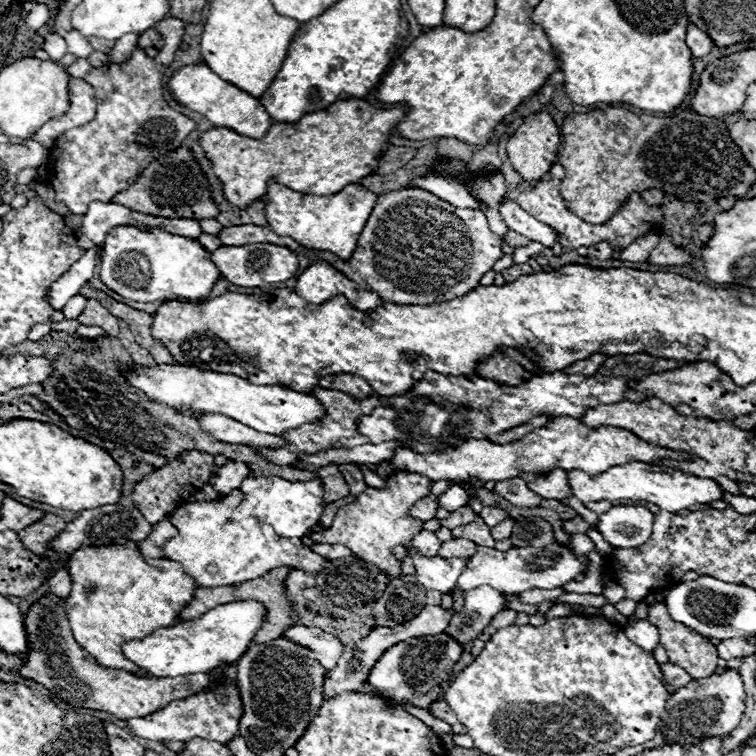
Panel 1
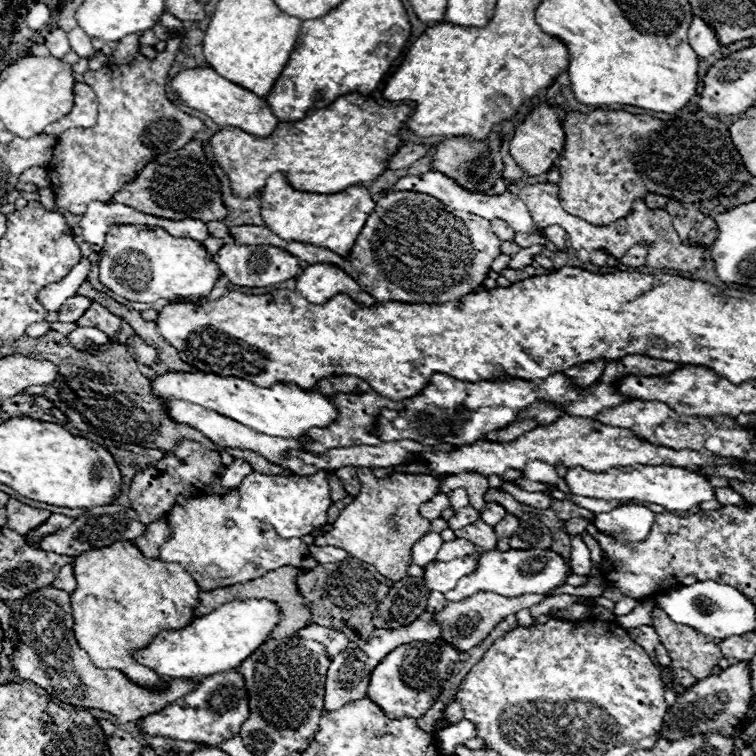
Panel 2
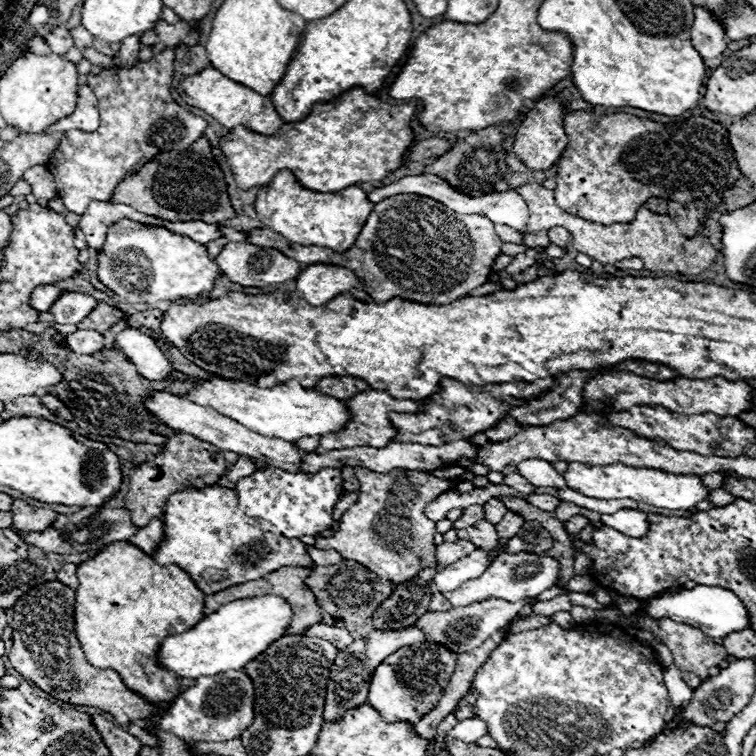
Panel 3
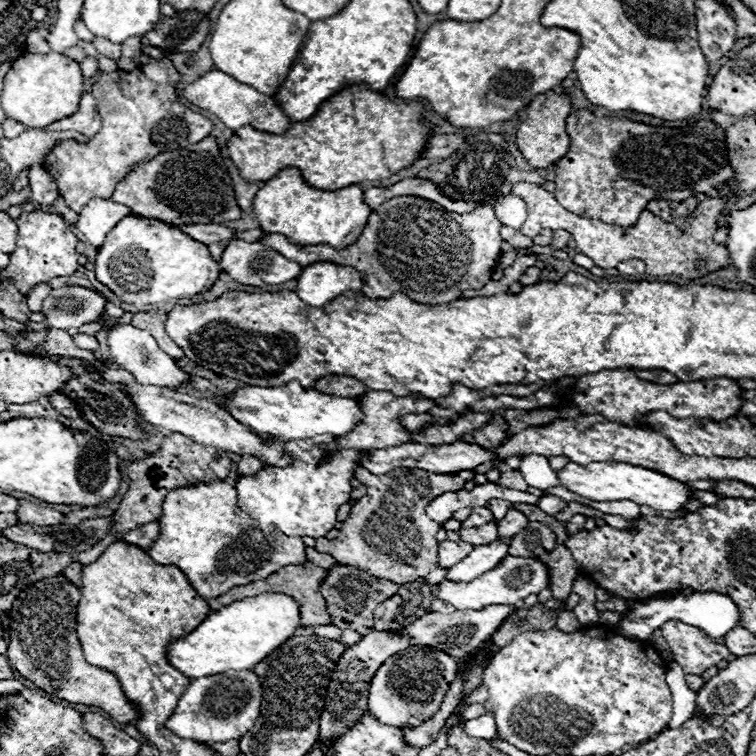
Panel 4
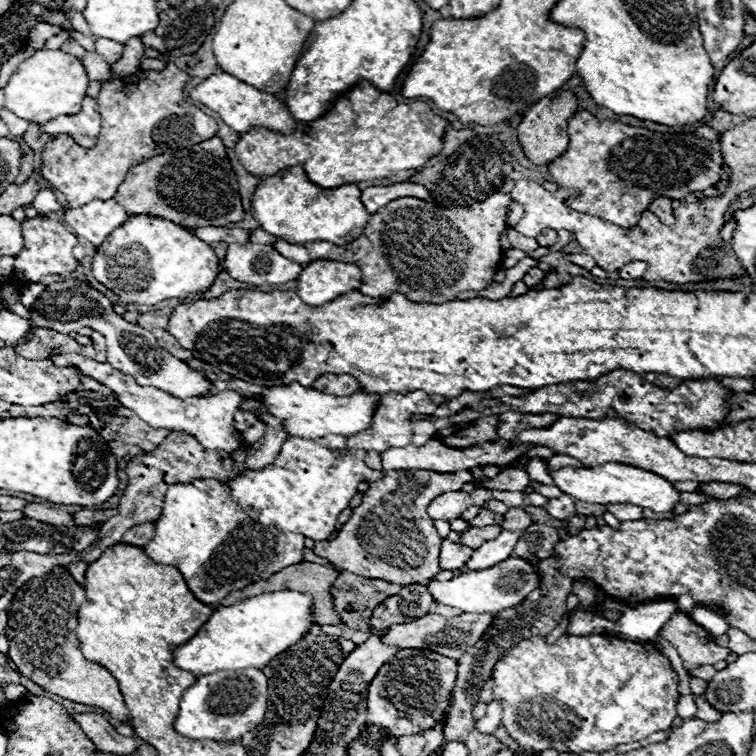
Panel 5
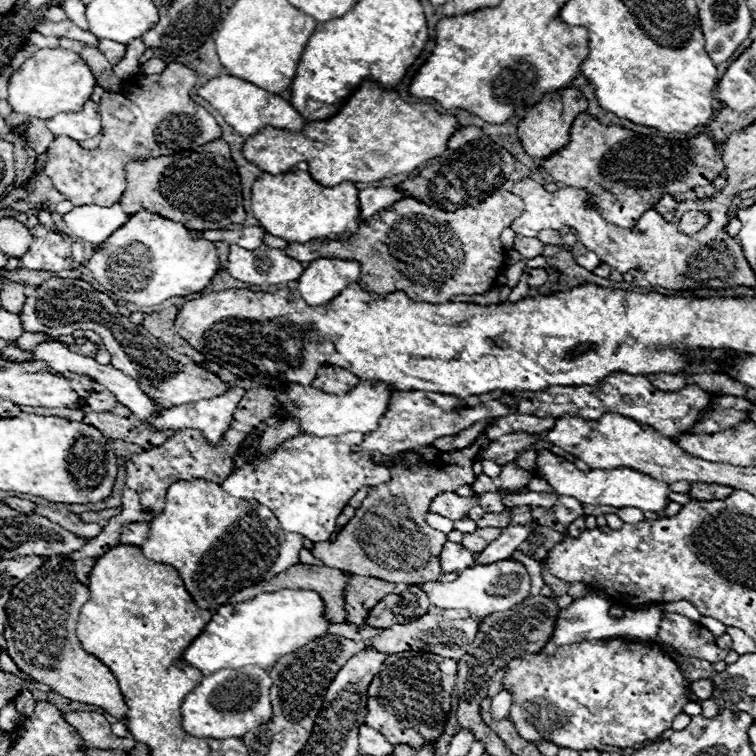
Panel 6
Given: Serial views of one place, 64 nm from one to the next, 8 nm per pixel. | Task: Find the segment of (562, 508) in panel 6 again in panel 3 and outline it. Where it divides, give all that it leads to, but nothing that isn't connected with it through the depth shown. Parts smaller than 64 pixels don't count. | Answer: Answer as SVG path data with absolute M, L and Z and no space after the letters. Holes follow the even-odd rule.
M528 494L526 502L530 502L532 506L536 506L536 508L540 508L544 512L554 512L556 506L560 504L560 500L550 496L550 494Z

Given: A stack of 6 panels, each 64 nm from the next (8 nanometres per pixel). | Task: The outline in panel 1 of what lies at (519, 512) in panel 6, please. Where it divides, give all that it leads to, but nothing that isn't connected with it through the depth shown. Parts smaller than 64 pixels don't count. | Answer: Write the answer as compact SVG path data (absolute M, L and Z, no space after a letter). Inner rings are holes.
M508 518L508 520L504 520L504 522L496 524L496 526L492 526L492 528L490 528L490 530L492 530L492 538L494 538L494 540L510 538L510 534L512 534L512 526L514 526L514 520L512 520L512 518Z

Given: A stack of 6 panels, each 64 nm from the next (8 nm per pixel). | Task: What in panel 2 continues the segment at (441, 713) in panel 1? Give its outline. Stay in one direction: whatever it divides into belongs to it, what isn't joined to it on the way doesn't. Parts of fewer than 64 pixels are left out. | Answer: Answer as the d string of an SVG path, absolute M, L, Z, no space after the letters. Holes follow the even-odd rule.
M454 702L454 704L448 704L442 714L444 714L444 718L446 718L450 724L456 724L456 722L462 720L462 708L460 708L456 702Z

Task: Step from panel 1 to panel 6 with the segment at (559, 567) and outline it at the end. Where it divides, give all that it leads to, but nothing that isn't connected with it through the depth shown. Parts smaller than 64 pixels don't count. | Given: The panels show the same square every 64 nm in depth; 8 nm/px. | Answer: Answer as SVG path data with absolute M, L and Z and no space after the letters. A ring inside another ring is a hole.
M504 560L492 566L472 566L468 570L462 570L462 574L454 582L426 582L422 584L422 590L438 608L462 608L468 610L472 616L484 618L492 612L510 610L514 604L528 598L530 574L524 564L516 560Z

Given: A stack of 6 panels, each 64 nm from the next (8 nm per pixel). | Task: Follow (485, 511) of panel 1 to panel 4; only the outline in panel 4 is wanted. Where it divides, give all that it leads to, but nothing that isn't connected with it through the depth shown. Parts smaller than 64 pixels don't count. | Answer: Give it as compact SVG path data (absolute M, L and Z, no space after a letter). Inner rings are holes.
M492 500L492 502L488 502L488 506L486 506L486 508L492 512L494 520L498 522L498 520L502 520L502 518L504 518L504 514L508 512L510 502L504 502L504 500Z

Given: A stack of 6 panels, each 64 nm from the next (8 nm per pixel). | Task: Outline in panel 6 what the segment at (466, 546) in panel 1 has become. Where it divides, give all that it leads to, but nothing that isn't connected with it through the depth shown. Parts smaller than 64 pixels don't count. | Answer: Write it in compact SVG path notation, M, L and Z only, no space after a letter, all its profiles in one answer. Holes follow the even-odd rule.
M446 542L442 546L442 554L440 554L440 566L442 572L456 572L460 574L462 570L470 568L474 562L474 556L470 550L464 550L464 546L454 544L454 542Z

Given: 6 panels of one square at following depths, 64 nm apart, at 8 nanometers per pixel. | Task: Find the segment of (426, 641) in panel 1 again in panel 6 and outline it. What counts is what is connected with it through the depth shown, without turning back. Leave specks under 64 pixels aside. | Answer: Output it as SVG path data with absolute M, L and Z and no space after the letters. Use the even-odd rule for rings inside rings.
M432 652L390 654L368 686L366 726L378 730L392 744L408 742L410 746L420 746L428 740L436 740L452 708L454 680L456 660Z

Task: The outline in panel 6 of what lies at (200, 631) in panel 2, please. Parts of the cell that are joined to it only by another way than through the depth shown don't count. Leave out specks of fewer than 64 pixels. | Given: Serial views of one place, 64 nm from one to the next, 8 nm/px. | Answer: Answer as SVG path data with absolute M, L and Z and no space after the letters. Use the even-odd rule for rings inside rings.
M278 590L264 592L252 600L240 604L220 606L204 630L182 652L188 666L200 670L204 676L230 668L240 670L244 666L270 668L284 654L296 652L312 638L324 636L330 622L322 616L322 598L312 590Z

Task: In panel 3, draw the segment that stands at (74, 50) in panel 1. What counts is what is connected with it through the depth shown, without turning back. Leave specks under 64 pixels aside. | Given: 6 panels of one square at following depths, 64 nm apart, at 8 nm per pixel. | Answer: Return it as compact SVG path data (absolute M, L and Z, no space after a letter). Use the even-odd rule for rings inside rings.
M76 26L70 30L72 34L72 40L74 40L74 46L82 52L84 48L92 48L92 34L88 34L88 30L84 30L84 26Z

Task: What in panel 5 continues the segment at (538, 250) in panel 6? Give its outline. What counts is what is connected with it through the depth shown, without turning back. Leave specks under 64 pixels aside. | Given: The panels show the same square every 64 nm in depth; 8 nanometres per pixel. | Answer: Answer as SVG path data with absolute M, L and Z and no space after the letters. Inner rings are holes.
M508 228L506 230L506 234L508 234L508 238L510 238L510 244L512 244L512 248L516 248L516 250L536 250L536 248L540 248L538 246L538 242L534 240L534 238L524 238L520 232L516 232L514 228Z

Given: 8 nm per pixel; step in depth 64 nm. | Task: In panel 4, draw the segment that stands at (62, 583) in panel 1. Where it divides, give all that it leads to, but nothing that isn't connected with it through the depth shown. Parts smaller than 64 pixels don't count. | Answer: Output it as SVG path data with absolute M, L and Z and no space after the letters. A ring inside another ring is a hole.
M70 564L70 566L62 572L62 576L64 576L64 578L68 578L68 582L72 582L72 584L76 584L76 586L80 588L80 586L82 586L80 570L82 570L82 566L80 566L80 564Z

